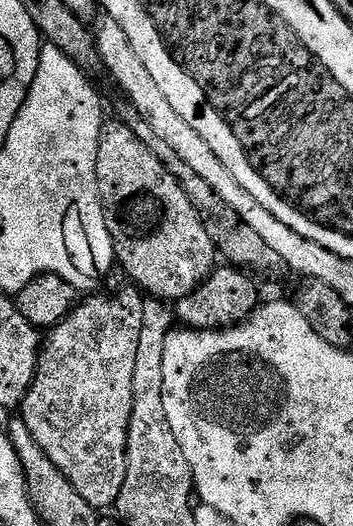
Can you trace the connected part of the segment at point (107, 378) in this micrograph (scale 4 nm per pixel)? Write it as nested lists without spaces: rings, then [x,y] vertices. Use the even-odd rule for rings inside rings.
[[[87,295],[81,302],[75,304],[74,309],[56,327],[45,333],[38,354],[38,372],[34,376],[28,394],[21,402],[20,418],[24,422],[24,426],[28,426],[28,430],[32,432],[32,438],[36,440],[40,450],[44,450],[44,454],[48,454],[48,458],[52,458],[52,462],[62,471],[64,478],[68,482],[72,482],[72,486],[76,486],[80,498],[84,498],[88,502],[88,506],[105,510],[105,508],[113,509],[117,505],[120,490],[124,490],[124,474],[128,470],[126,451],[128,450],[130,423],[132,422],[132,374],[136,371],[136,346],[140,342],[140,312],[137,307],[130,308],[127,312],[121,312],[120,301],[113,300],[110,296],[98,295]]]

